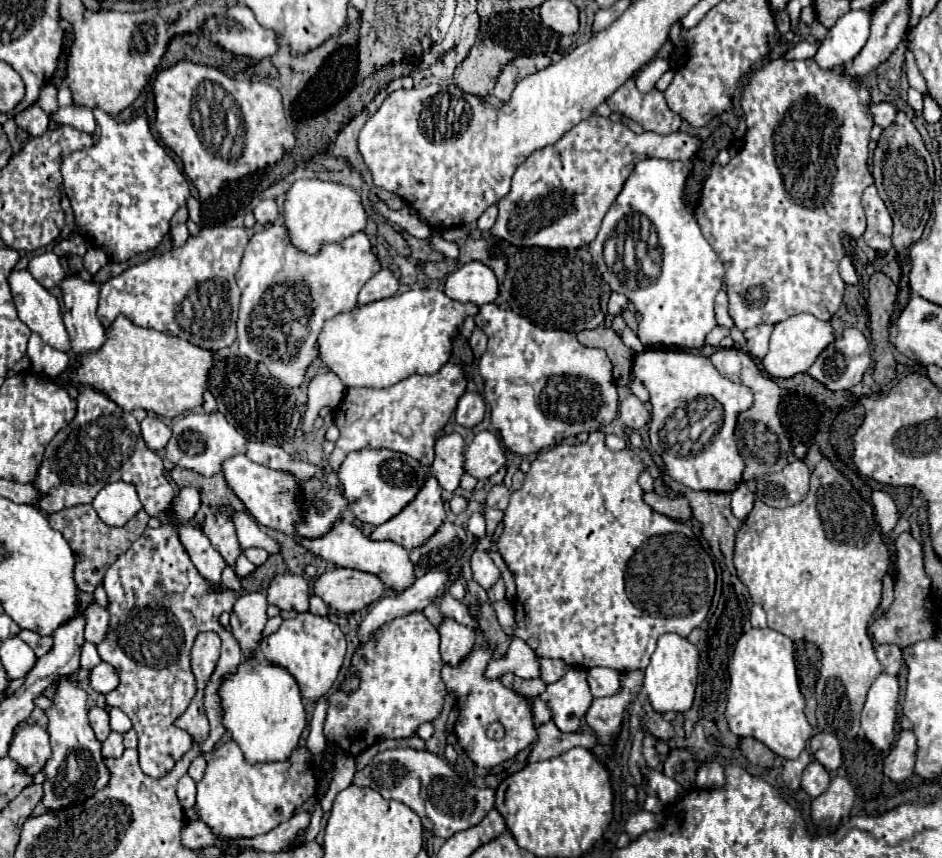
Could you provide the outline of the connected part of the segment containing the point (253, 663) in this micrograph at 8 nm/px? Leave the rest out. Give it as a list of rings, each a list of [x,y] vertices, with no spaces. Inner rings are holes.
[[[256,658],[244,660],[236,674],[224,680],[220,688],[224,706],[224,726],[240,744],[244,758],[250,764],[286,760],[292,748],[298,746],[306,728],[306,710],[296,680],[280,666],[260,662]]]

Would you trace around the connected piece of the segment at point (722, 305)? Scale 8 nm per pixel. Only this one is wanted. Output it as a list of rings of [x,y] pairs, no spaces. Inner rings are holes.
[[[724,288],[716,296],[716,322],[718,322],[718,326],[724,326],[728,330],[734,326],[732,318],[728,316],[728,300],[726,300],[726,290]]]

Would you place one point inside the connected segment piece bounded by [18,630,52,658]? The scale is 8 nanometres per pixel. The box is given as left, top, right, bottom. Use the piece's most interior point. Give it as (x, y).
(41, 645)

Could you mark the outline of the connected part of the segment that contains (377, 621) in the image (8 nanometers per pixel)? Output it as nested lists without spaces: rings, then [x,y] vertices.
[[[428,572],[422,578],[418,578],[410,588],[404,592],[388,594],[374,602],[368,608],[366,618],[360,622],[358,628],[358,642],[364,646],[372,640],[374,632],[382,628],[384,624],[396,620],[398,616],[406,616],[410,612],[422,612],[428,604],[432,604],[436,598],[444,594],[448,572]]]

